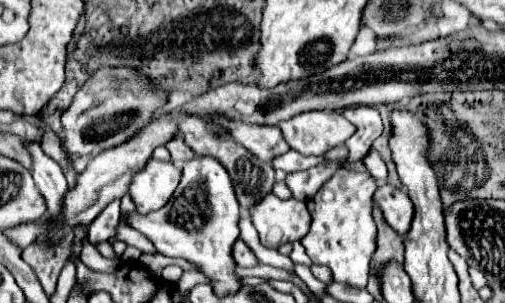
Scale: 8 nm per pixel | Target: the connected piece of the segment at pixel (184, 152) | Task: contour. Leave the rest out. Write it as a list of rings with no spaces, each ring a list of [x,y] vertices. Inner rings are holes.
[[[180,134],[174,136],[170,142],[166,142],[166,148],[168,148],[170,156],[172,156],[172,162],[176,162],[176,164],[184,164],[186,160],[192,160],[194,152],[184,144]]]

